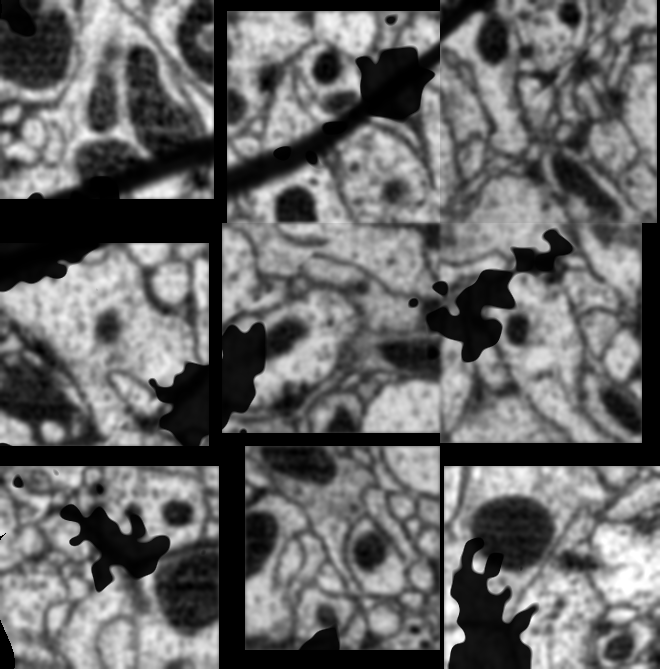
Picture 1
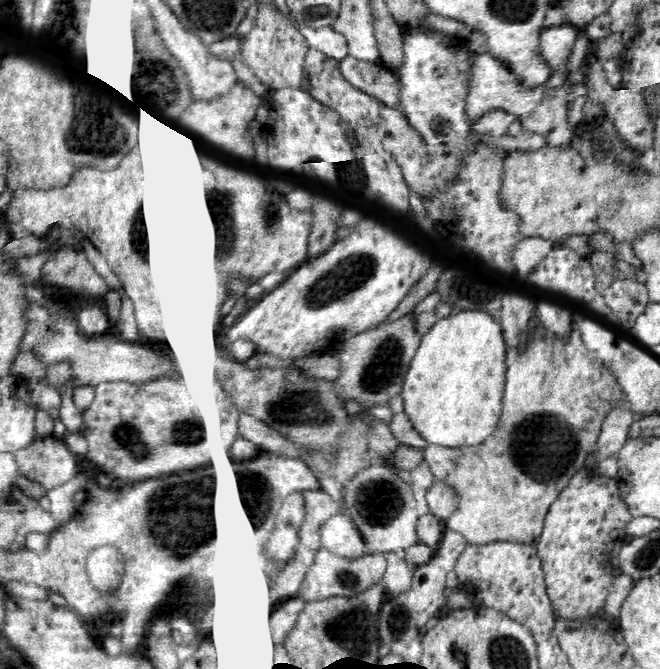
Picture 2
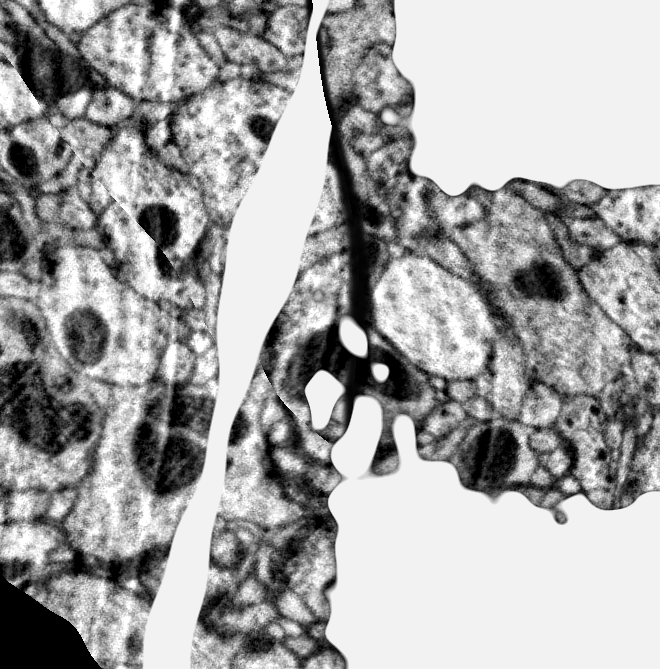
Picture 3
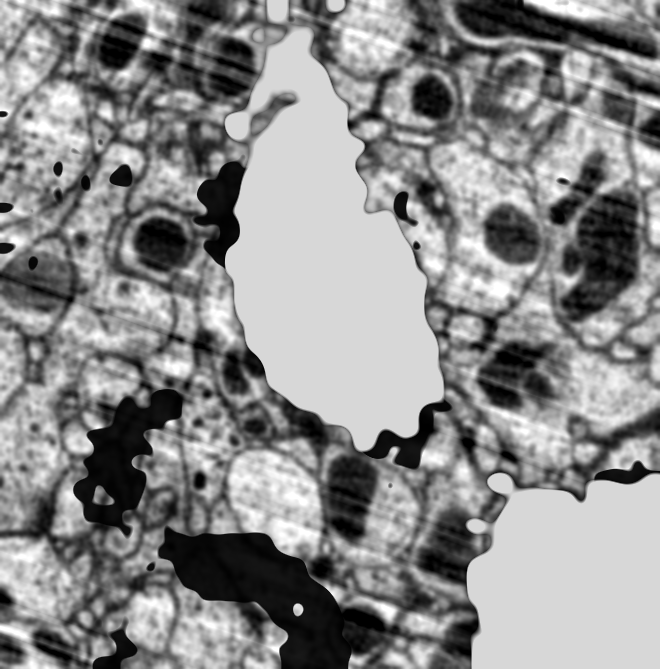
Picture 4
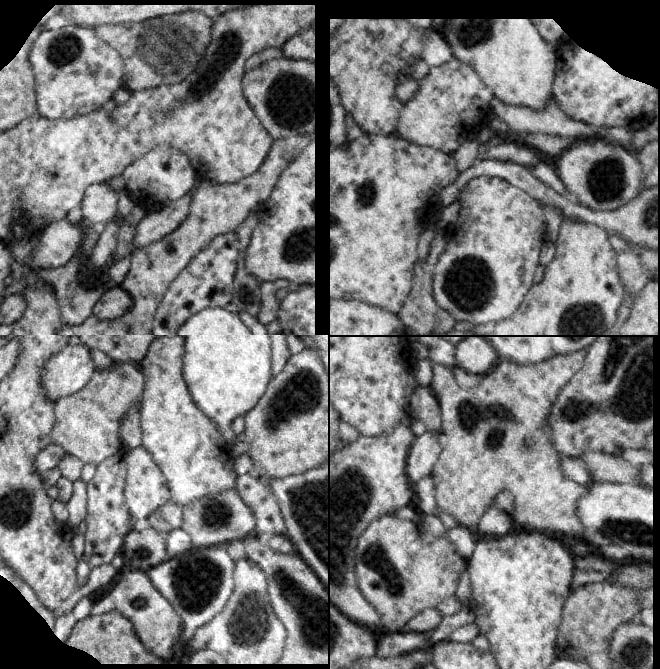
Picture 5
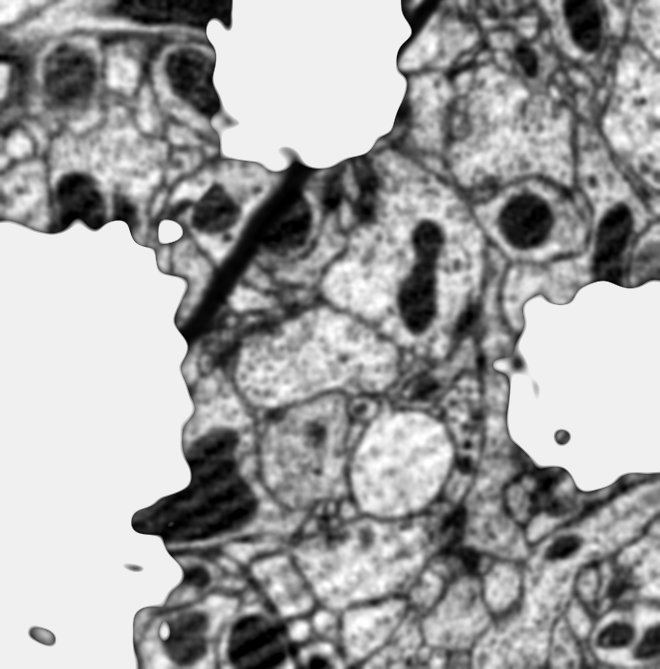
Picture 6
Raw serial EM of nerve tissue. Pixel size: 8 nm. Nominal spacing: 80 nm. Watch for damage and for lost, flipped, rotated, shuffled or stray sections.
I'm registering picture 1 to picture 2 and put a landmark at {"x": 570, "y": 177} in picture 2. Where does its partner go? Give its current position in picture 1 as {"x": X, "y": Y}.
{"x": 546, "y": 207}

